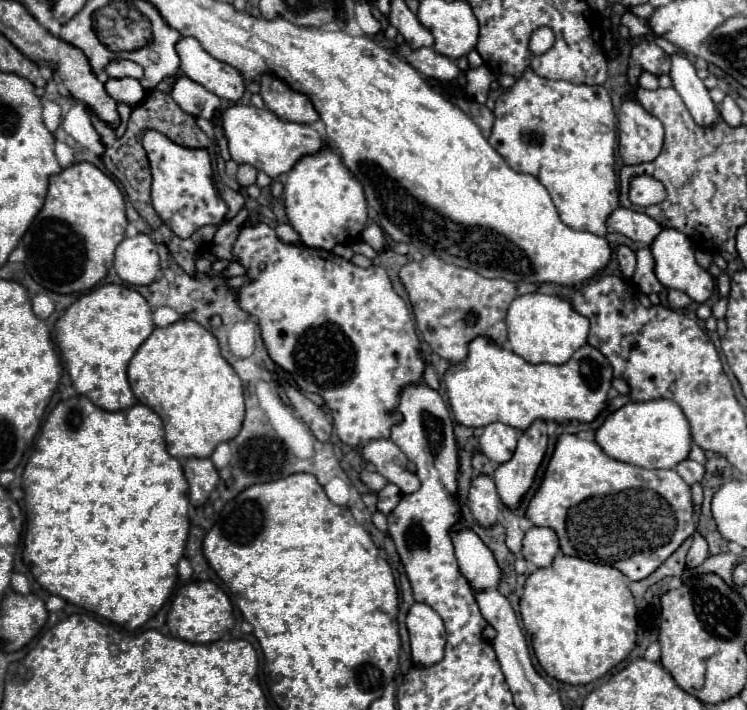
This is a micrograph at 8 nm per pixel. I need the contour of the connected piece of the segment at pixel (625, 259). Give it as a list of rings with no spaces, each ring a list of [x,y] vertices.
[[[620,246],[620,248],[618,248],[618,252],[616,252],[616,256],[618,256],[620,270],[622,270],[624,278],[632,278],[634,268],[636,268],[636,254],[634,254],[630,248]]]

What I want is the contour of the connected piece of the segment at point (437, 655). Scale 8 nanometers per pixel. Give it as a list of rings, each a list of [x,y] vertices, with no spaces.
[[[412,604],[406,626],[410,634],[410,654],[416,666],[432,666],[444,658],[444,624],[428,604]]]

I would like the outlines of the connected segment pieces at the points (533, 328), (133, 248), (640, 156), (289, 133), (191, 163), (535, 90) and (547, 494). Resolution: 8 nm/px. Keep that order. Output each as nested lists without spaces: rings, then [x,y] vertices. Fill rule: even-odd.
[[[524,294],[512,300],[506,315],[507,341],[505,347],[532,364],[564,364],[582,344],[590,330],[586,316],[578,314],[570,300],[556,294]]]
[[[146,234],[124,238],[116,248],[114,268],[118,276],[134,286],[152,284],[160,270],[156,244]]]
[[[634,98],[626,100],[618,112],[618,142],[624,164],[654,160],[662,150],[662,122],[650,116]]]
[[[232,104],[228,108],[218,110],[214,126],[218,126],[226,136],[228,150],[234,162],[250,164],[272,178],[290,172],[292,166],[298,162],[298,158],[302,158],[304,154],[314,154],[322,148],[322,136],[312,126],[282,120],[268,108]]]
[[[160,132],[144,134],[144,148],[148,152],[152,168],[152,202],[156,214],[170,226],[170,230],[180,236],[192,236],[192,230],[206,224],[222,224],[226,216],[226,204],[218,196],[212,182],[212,164],[206,150],[190,150],[170,142]]]
[[[524,72],[520,80],[498,96],[494,108],[494,126],[488,142],[504,156],[516,172],[536,176],[552,196],[562,218],[574,230],[586,230],[606,236],[606,216],[618,208],[617,175],[614,172],[617,119],[612,100],[604,86],[572,84],[564,80],[546,80],[534,72]]]
[[[589,432],[558,436],[542,484],[528,502],[526,518],[534,526],[552,528],[560,540],[560,550],[566,556],[606,564],[620,570],[628,580],[642,580],[696,532],[690,486],[676,470],[646,470],[606,456],[594,439],[588,439]]]

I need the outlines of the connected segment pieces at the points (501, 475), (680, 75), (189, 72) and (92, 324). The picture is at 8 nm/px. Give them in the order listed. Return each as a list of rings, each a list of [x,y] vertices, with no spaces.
[[[536,420],[530,428],[520,434],[512,458],[494,470],[492,478],[496,482],[504,506],[518,508],[522,496],[534,482],[536,470],[546,452],[546,442],[546,422]]]
[[[672,54],[670,62],[672,86],[684,100],[694,120],[698,120],[698,124],[714,124],[714,120],[718,120],[718,112],[704,82],[698,78],[694,64],[682,54]]]
[[[180,38],[176,42],[176,52],[180,56],[180,70],[190,80],[202,84],[204,88],[228,102],[238,102],[242,98],[242,74],[234,66],[210,56],[196,38]]]
[[[118,284],[96,286],[82,294],[54,326],[56,345],[78,395],[88,396],[102,410],[126,410],[136,404],[128,384],[128,362],[152,334],[152,310],[142,294]]]

